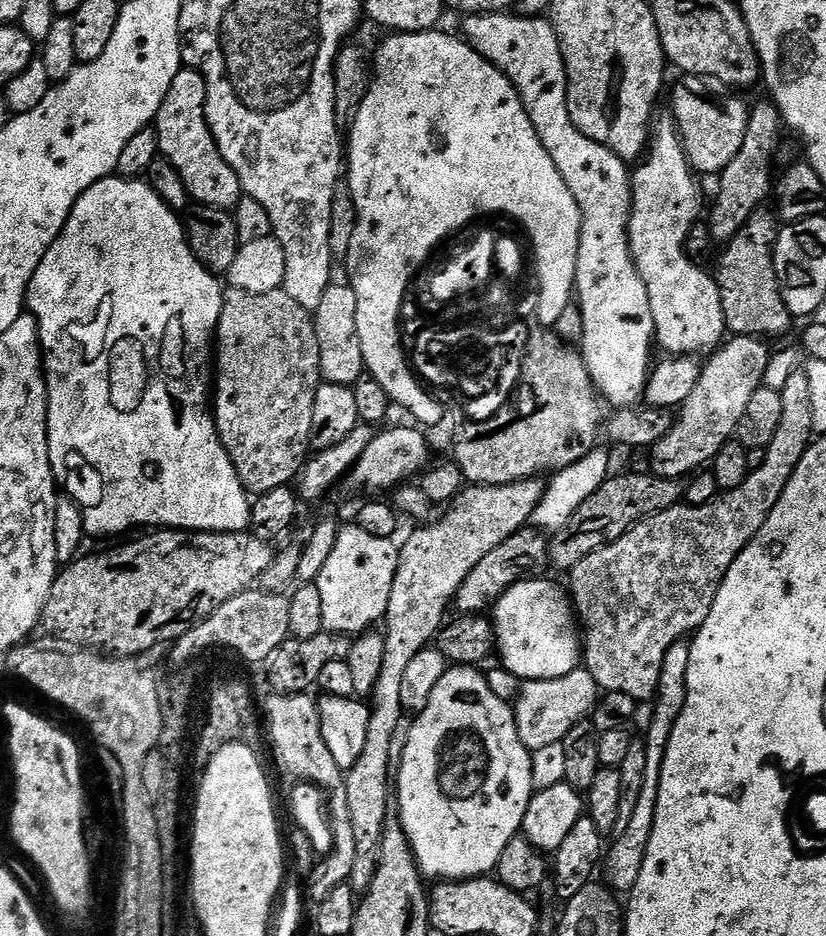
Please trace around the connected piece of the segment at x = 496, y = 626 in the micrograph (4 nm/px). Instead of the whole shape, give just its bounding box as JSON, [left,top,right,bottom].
[490,578,582,682]

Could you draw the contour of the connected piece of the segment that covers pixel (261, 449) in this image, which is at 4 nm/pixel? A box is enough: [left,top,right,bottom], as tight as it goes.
[214,287,320,494]

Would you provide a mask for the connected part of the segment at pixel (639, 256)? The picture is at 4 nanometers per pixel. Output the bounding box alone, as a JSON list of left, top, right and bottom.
[628,119,725,356]

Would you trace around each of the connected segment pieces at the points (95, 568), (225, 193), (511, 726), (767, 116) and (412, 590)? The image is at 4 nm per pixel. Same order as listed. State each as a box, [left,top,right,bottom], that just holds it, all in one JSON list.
[[42,530,275,658],[154,67,242,209],[398,666,534,882],[712,98,782,242],[344,478,546,894]]

